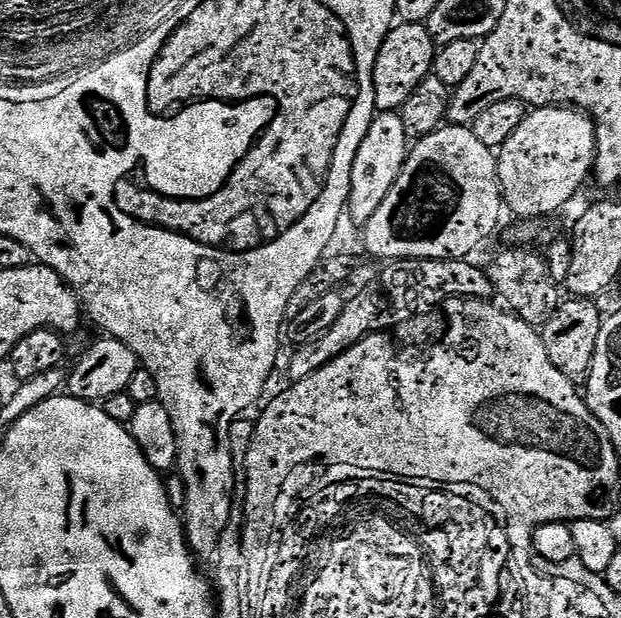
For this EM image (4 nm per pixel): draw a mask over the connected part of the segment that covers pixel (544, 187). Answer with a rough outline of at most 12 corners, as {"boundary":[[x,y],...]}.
{"boundary":[[575,107],[529,112],[498,150],[502,201],[556,213],[589,180],[596,127]]}

